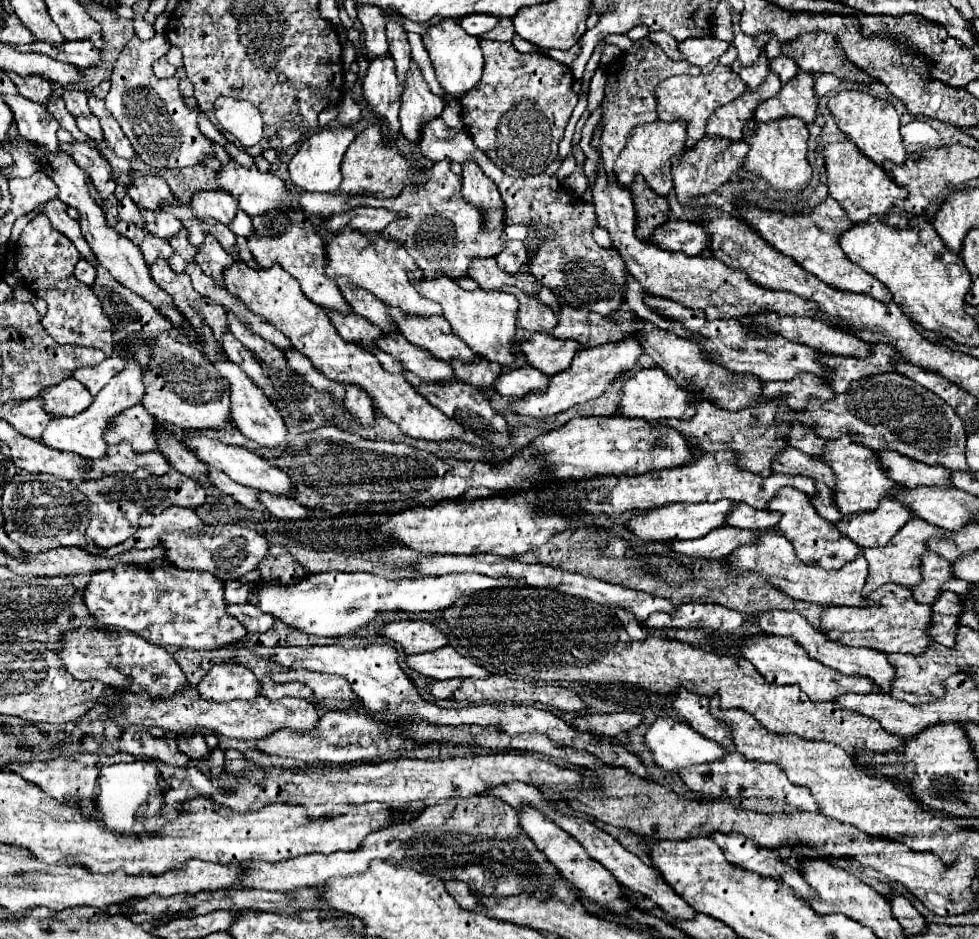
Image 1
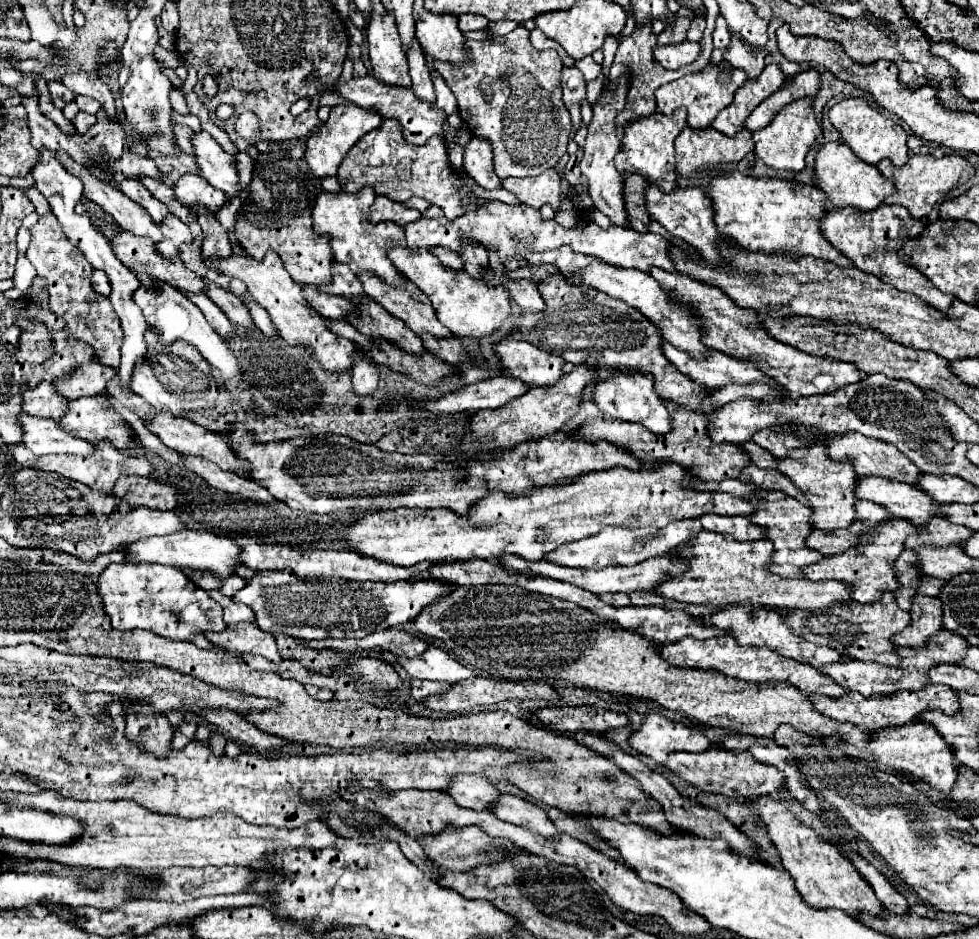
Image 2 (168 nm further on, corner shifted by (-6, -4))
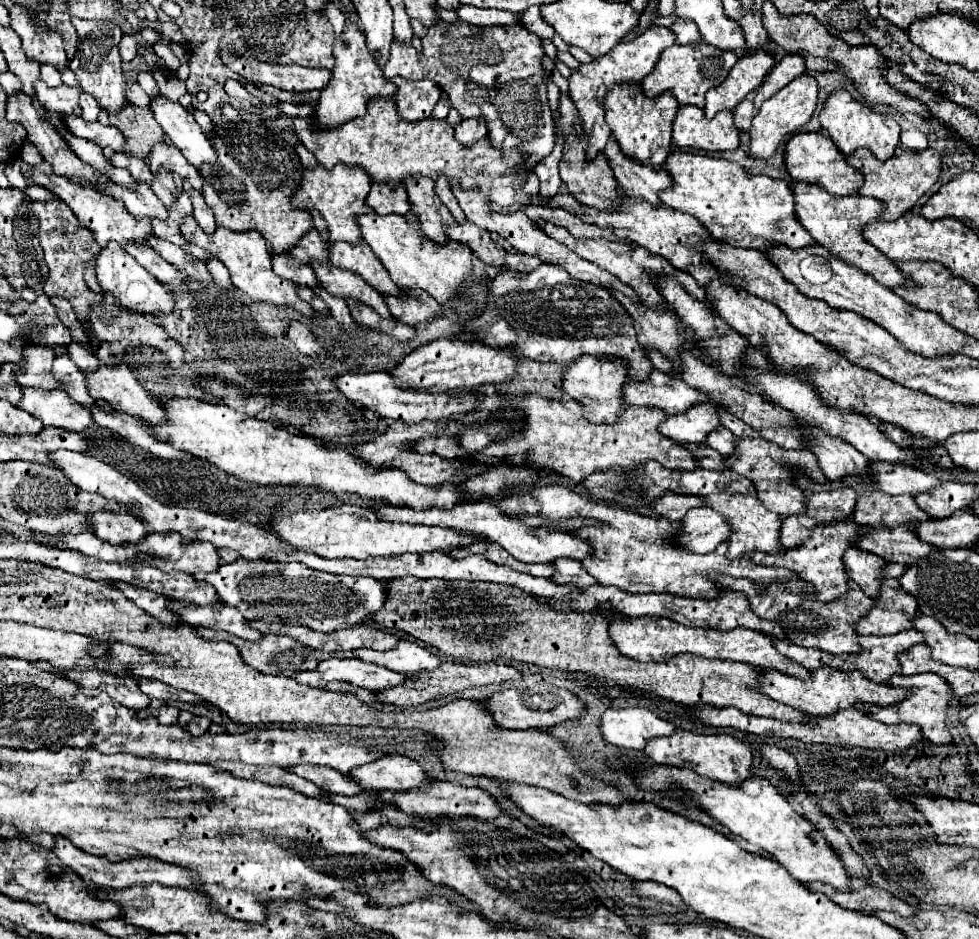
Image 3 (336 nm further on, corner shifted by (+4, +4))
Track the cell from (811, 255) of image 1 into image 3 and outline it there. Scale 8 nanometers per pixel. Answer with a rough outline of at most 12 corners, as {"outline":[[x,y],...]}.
{"outline":[[677,151],[663,203],[767,253],[815,241],[783,179]]}

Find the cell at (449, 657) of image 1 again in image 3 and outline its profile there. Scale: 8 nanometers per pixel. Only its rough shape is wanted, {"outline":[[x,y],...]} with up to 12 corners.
{"outline":[[403,639],[391,651],[357,649],[357,659],[397,673],[435,671],[441,657]]}

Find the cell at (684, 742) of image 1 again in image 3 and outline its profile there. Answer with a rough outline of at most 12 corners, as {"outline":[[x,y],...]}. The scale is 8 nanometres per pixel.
{"outline":[[643,707],[607,709],[601,733],[643,751],[675,725]]}

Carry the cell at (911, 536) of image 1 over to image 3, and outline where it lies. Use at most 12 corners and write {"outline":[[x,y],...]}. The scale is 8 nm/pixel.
{"outline":[[819,523],[807,543],[751,561],[813,583],[819,601],[849,593],[843,563],[869,526]]}

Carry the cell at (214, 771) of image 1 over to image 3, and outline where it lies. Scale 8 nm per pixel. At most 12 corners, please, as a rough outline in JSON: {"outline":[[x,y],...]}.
{"outline":[[193,717],[185,729],[193,735],[207,733],[211,719]]}

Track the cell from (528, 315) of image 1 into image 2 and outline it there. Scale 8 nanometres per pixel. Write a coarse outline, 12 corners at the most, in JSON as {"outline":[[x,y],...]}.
{"outline":[[507,279],[513,301],[525,311],[545,303],[531,279]]}

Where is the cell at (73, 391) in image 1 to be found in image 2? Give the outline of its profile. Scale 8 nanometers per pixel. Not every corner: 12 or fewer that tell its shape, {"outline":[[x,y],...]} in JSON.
{"outline":[[49,381],[21,387],[23,411],[59,419],[67,411]]}

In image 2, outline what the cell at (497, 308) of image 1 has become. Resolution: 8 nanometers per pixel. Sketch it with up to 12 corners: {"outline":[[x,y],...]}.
{"outline":[[389,243],[397,271],[437,319],[477,341],[511,315],[505,287],[445,267],[427,249]]}

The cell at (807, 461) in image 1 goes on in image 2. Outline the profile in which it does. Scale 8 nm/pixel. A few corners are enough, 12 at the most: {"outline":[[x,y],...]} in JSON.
{"outline":[[753,441],[741,443],[753,465],[775,469],[777,459]]}

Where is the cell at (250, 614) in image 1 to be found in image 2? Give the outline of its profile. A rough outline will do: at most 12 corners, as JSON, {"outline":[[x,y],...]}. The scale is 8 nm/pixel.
{"outline":[[213,591],[211,597],[223,607],[227,625],[255,621],[247,605]]}

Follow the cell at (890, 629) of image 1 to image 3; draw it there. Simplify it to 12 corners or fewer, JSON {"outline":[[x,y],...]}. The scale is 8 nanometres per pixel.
{"outline":[[853,581],[847,597],[823,603],[811,583],[743,591],[753,611],[795,645],[859,653],[855,625],[873,605]]}

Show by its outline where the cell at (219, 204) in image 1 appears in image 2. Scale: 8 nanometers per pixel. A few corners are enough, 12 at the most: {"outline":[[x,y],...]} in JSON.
{"outline":[[185,173],[173,185],[179,203],[221,209],[225,193],[201,175]]}

